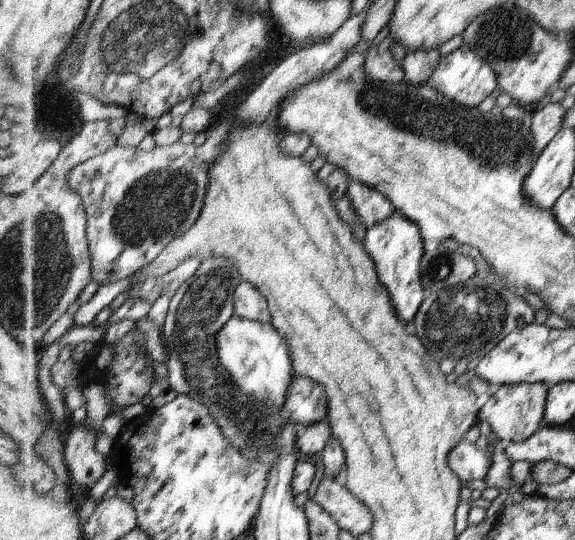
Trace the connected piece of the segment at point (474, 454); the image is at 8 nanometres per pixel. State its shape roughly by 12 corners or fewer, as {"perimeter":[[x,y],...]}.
{"perimeter":[[462,439],[450,453],[461,482],[485,479],[489,447],[475,449]]}

